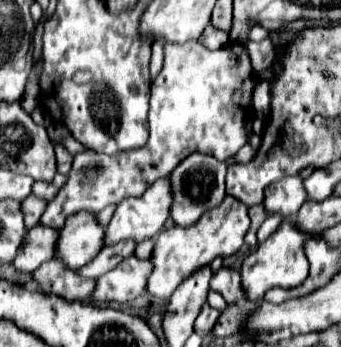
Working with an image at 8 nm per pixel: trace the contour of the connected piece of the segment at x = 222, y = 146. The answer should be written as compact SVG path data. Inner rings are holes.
M200 42L164 46L164 68L152 84L150 98L150 140L140 150L118 152L116 156L84 150L74 156L68 180L54 200L48 202L40 222L62 228L68 214L80 210L100 212L124 198L142 196L158 178L166 178L192 152L206 152L228 160L246 142L246 114L250 112L256 74L244 44L230 44L224 50L208 50Z

